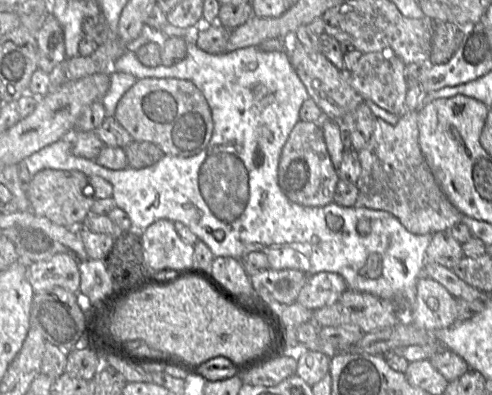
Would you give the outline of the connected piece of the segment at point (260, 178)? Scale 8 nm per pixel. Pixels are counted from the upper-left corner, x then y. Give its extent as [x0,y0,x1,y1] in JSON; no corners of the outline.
[23,22,433,318]

